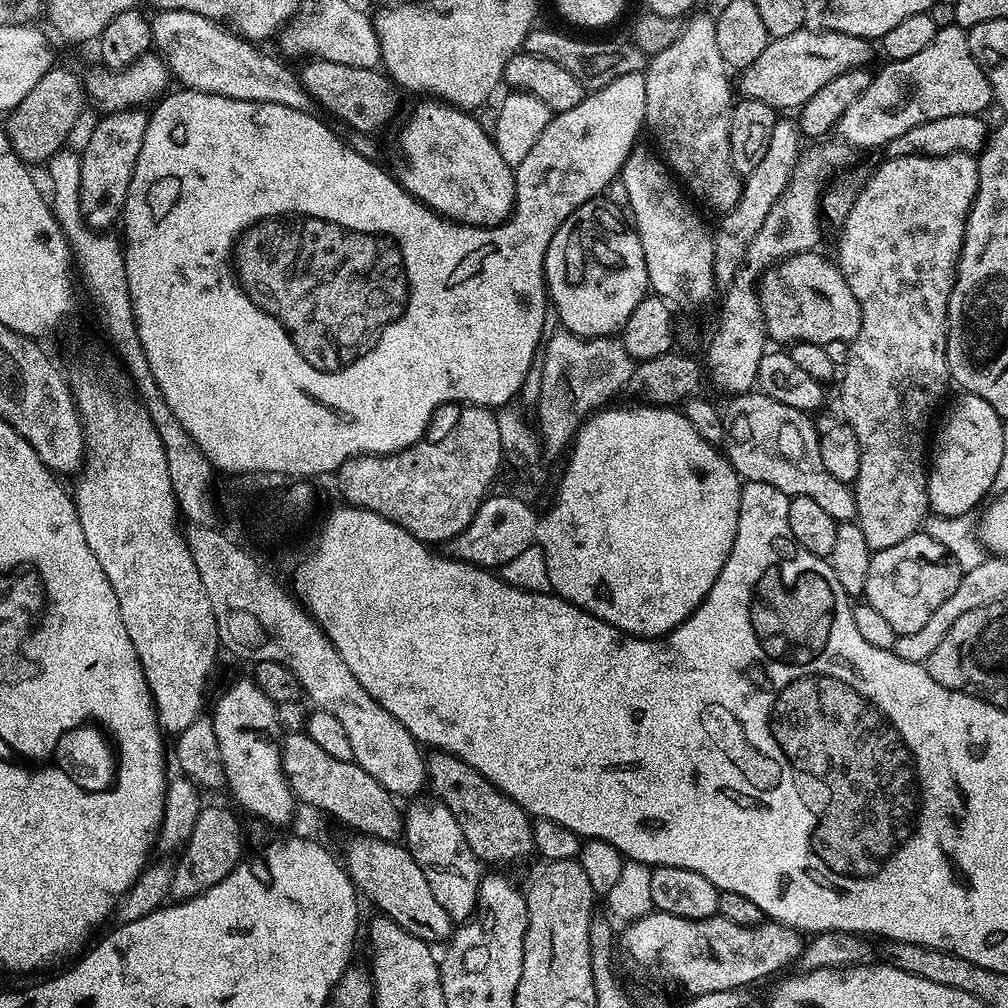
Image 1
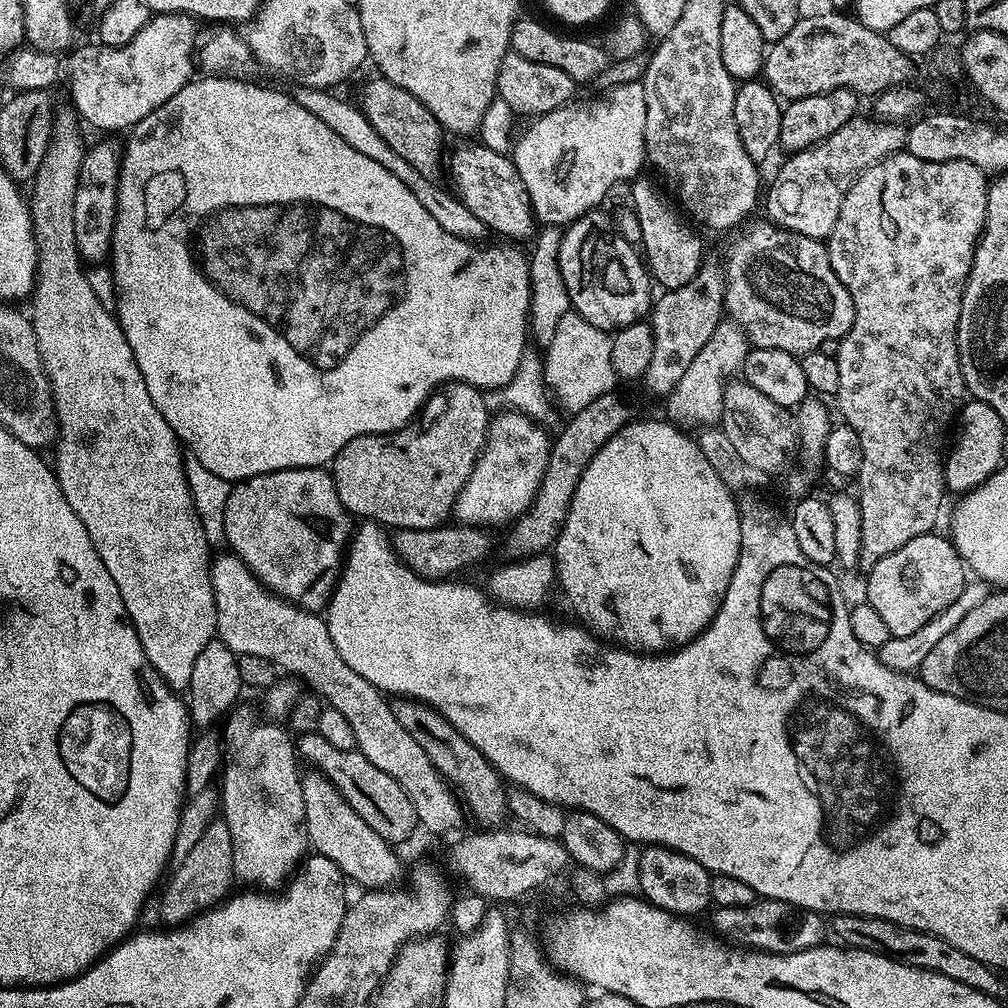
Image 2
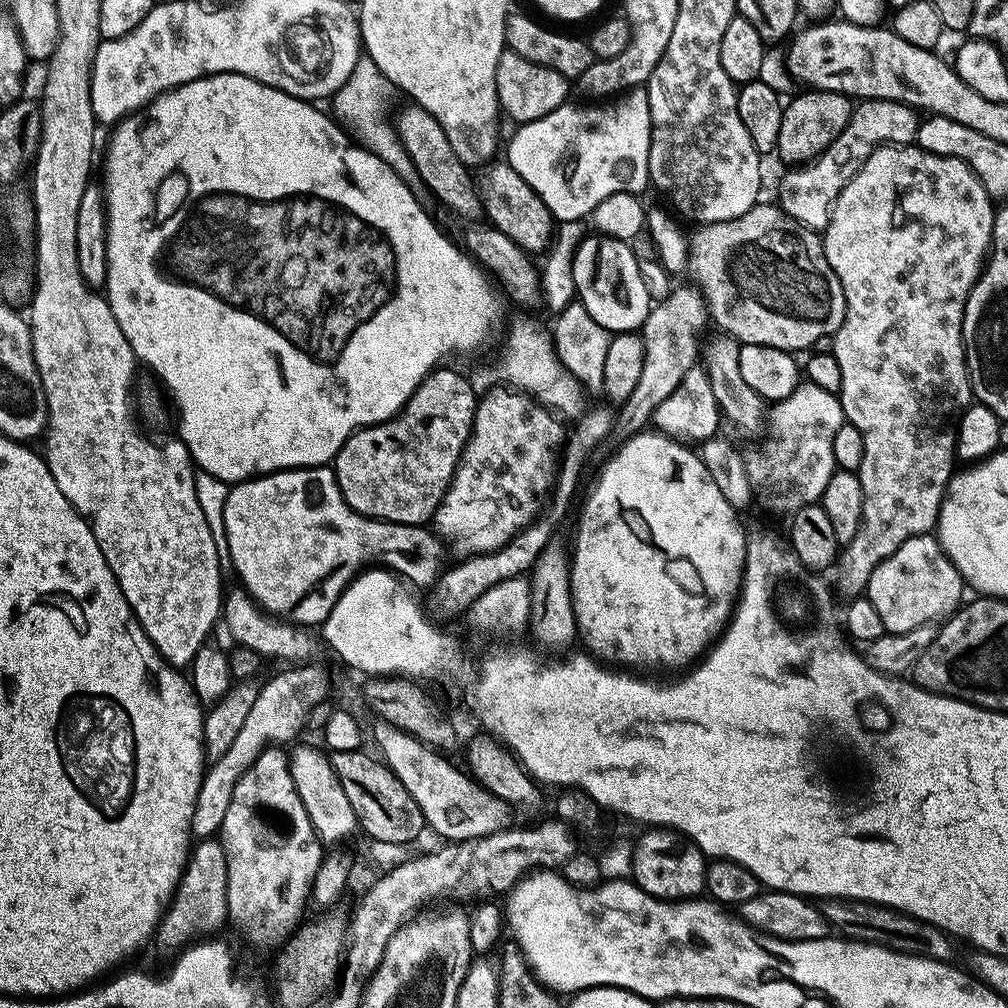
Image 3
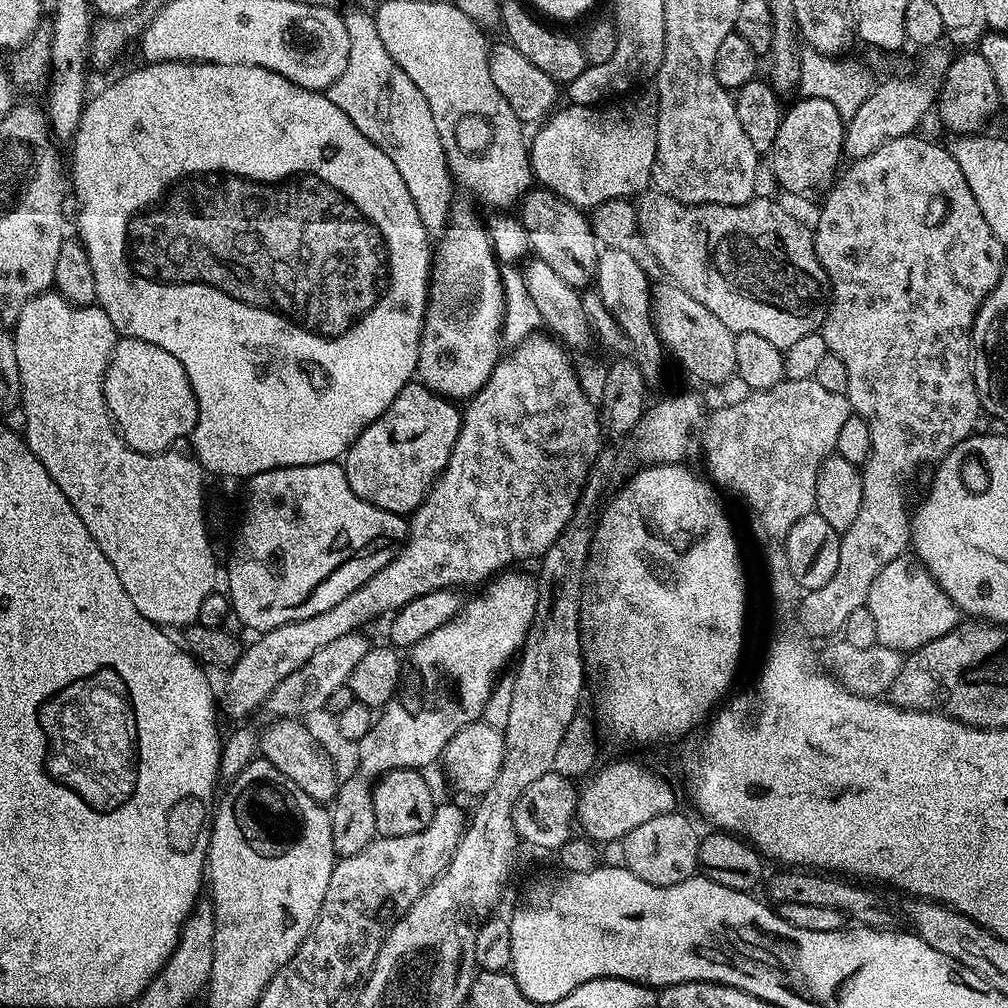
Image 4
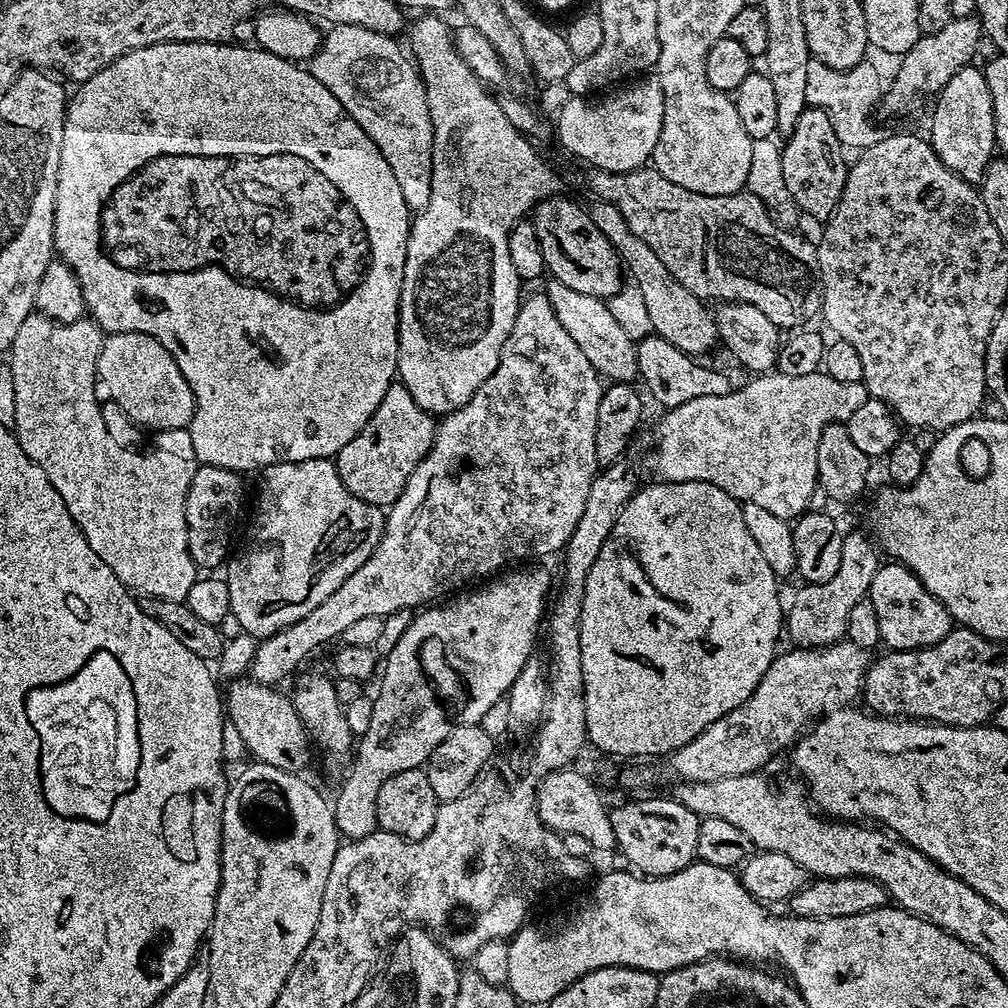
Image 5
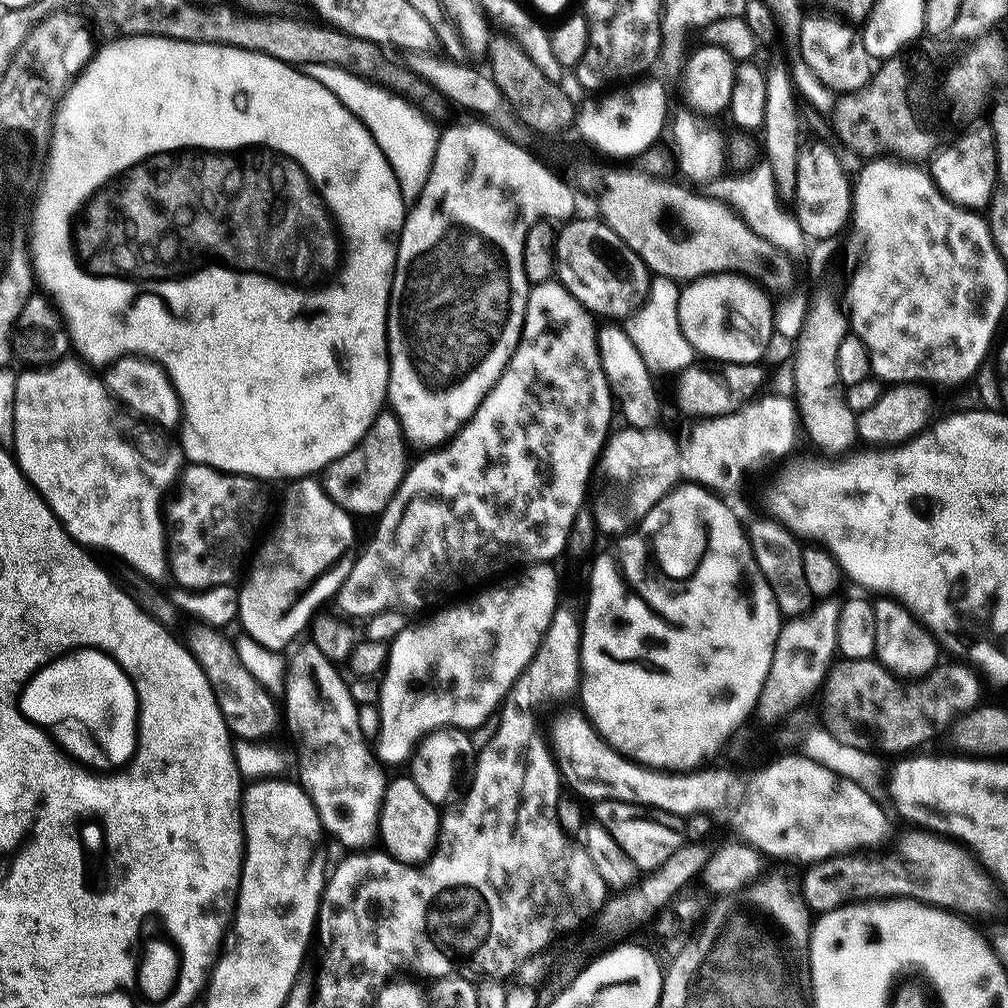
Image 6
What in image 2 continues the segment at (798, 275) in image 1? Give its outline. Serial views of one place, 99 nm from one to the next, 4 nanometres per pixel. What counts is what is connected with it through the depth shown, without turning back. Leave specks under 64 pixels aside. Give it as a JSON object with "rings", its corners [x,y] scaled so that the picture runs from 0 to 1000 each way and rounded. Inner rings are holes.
{"rings":[[[801,234],[798,238],[790,238],[792,242],[792,260],[798,266],[806,266],[808,274],[819,276],[819,282],[823,286],[825,298],[827,298],[827,306],[825,306],[825,317],[821,317],[819,321],[800,321],[788,315],[782,315],[770,308],[766,308],[760,302],[750,302],[752,306],[752,313],[746,310],[742,312],[742,308],[738,310],[738,319],[744,323],[736,323],[736,319],[732,319],[732,315],[724,315],[725,320],[728,320],[738,328],[738,332],[742,334],[743,338],[751,345],[767,345],[768,347],[776,347],[787,351],[797,351],[799,349],[809,349],[815,343],[815,339],[829,336],[834,338],[837,332],[843,327],[843,323],[847,319],[847,304],[843,292],[839,288],[839,284],[835,284],[835,280],[831,276],[831,272],[827,272],[827,268],[823,264],[823,256],[821,255],[821,248],[817,238],[809,238]]]}

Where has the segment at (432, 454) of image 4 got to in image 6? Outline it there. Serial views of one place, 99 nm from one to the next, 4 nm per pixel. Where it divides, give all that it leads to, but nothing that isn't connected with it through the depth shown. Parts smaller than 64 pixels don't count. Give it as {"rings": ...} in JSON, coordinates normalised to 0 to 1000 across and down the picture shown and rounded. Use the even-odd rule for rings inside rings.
{"rings":[[[379,407],[365,424],[365,430],[343,450],[336,452],[331,459],[319,468],[321,488],[336,504],[347,510],[369,512],[381,507],[387,494],[401,477],[401,470],[407,463],[406,441],[397,426],[397,417],[388,407]]]}

